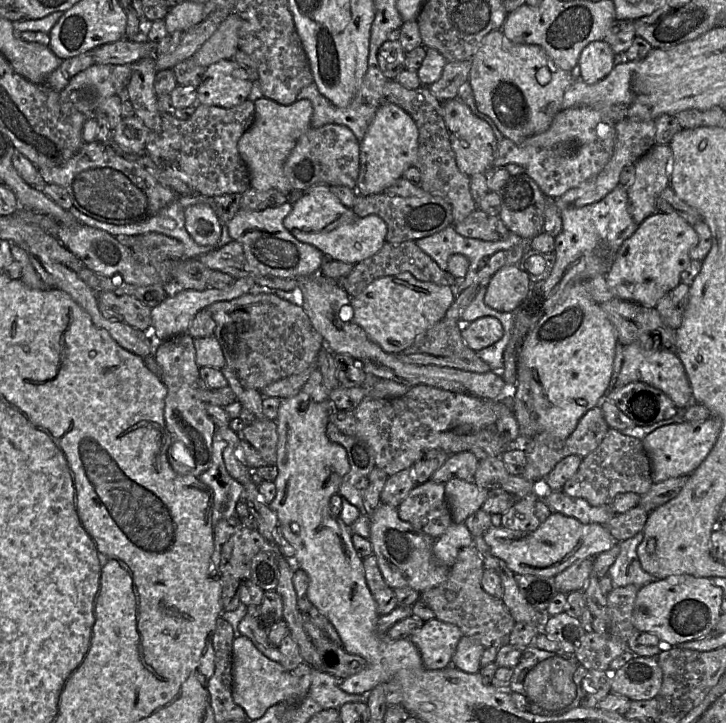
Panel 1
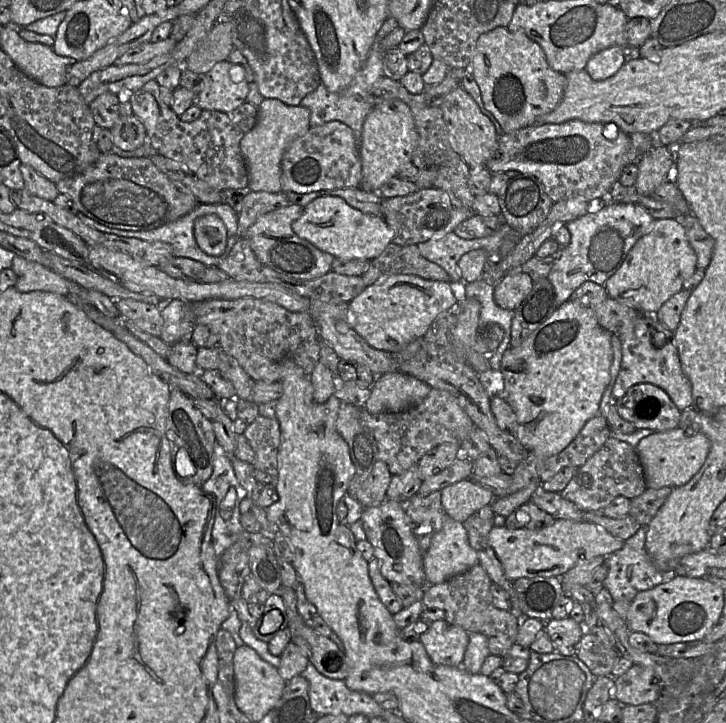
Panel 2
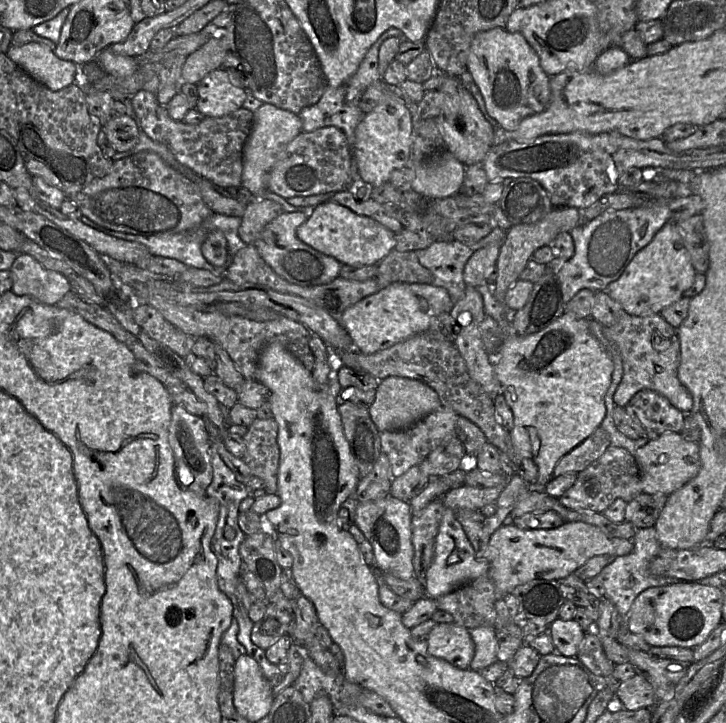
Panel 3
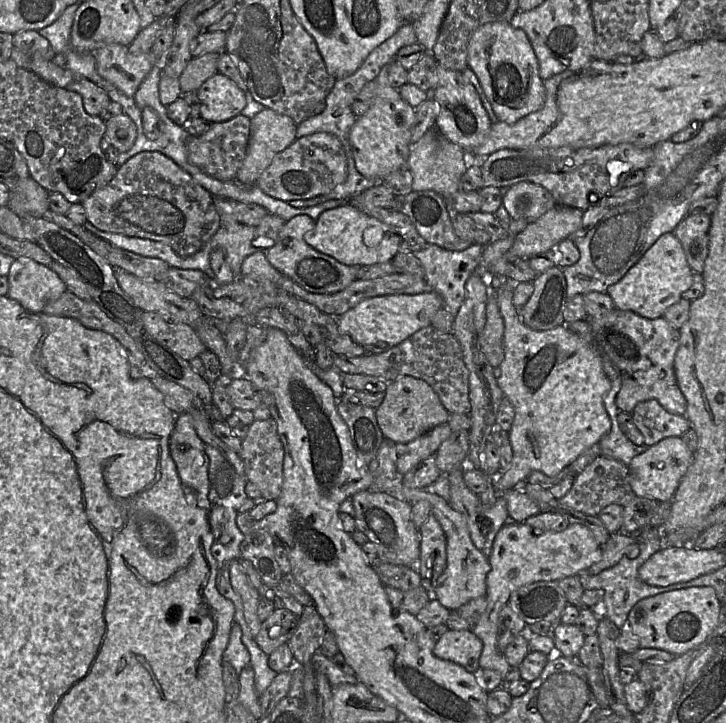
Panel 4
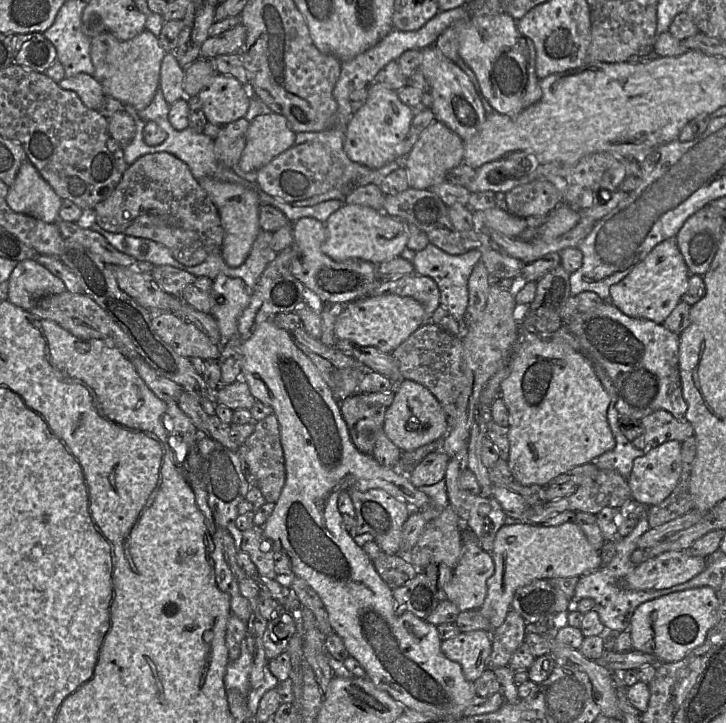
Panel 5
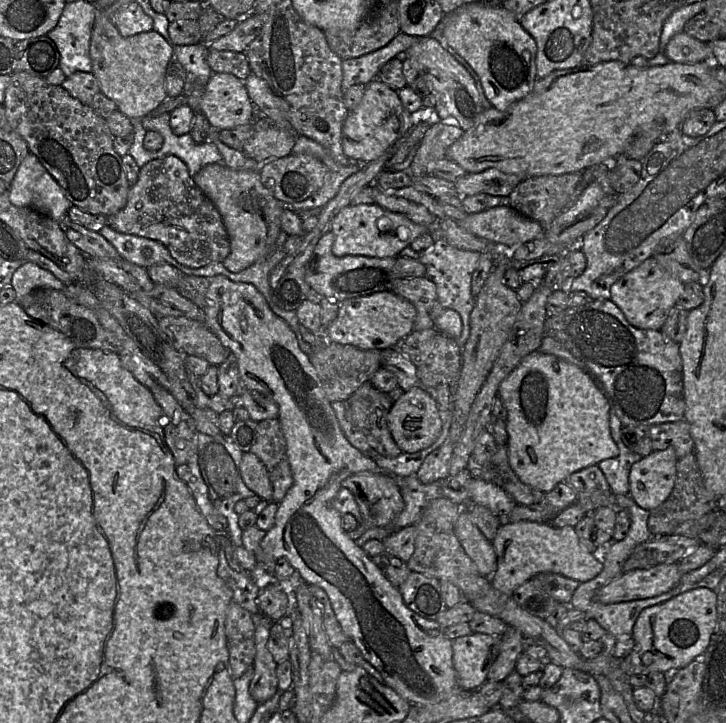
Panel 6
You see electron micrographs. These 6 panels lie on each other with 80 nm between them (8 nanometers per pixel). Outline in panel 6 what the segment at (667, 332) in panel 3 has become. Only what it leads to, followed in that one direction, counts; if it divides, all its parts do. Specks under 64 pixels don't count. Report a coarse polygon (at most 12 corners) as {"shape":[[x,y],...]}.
{"shape":[[612,300],[547,316],[623,426],[684,419],[679,344]]}

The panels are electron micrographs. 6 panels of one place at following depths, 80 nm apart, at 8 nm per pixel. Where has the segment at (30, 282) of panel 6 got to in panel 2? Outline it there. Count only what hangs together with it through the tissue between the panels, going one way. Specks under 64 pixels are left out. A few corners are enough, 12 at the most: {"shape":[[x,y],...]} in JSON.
{"shape":[[15,255],[20,292],[66,296],[70,281],[41,263]]}

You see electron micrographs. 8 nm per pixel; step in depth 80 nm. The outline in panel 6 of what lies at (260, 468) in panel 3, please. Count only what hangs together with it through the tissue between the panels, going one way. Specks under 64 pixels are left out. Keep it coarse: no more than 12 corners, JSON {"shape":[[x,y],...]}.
{"shape":[[278,418],[258,422],[250,452],[266,467],[279,504],[293,484]]}

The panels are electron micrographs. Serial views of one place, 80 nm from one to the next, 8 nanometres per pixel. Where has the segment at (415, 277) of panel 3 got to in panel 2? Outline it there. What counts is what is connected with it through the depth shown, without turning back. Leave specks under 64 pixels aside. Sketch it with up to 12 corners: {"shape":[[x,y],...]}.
{"shape":[[393,243],[369,261],[368,287],[394,275],[449,284],[444,269],[421,256],[417,245]]}

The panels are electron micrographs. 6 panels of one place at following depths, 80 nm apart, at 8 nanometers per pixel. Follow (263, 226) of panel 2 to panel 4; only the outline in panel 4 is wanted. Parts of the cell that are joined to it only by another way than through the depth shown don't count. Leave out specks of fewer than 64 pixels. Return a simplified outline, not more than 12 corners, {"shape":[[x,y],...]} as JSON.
{"shape":[[310,216],[285,222],[263,252],[275,269],[309,292],[333,294],[358,279],[307,244]]}

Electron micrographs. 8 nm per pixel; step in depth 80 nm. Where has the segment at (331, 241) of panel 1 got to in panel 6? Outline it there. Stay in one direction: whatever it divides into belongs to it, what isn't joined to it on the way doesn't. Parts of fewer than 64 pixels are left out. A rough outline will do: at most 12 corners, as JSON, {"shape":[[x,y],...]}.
{"shape":[[378,204],[335,216],[337,257],[398,257],[427,228]]}

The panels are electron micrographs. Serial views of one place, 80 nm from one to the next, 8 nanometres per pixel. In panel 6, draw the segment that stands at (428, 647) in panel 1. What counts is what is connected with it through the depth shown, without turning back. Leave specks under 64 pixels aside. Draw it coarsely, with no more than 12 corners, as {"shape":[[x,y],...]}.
{"shape":[[471,633],[452,640],[460,689],[487,680],[501,637]]}

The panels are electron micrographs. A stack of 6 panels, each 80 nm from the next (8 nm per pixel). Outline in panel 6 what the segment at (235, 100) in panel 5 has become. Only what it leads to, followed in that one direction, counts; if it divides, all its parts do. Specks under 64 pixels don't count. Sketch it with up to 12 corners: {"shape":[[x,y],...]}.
{"shape":[[213,73],[201,111],[216,130],[254,122],[244,81]]}

